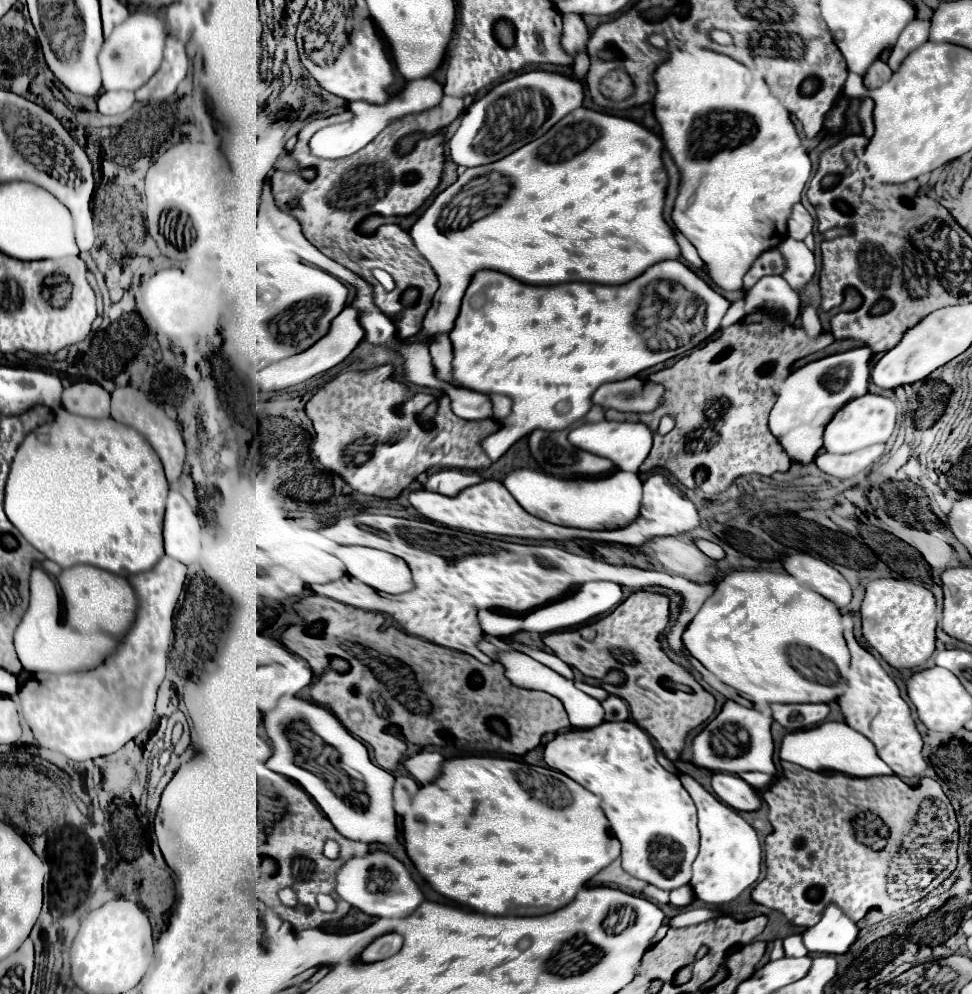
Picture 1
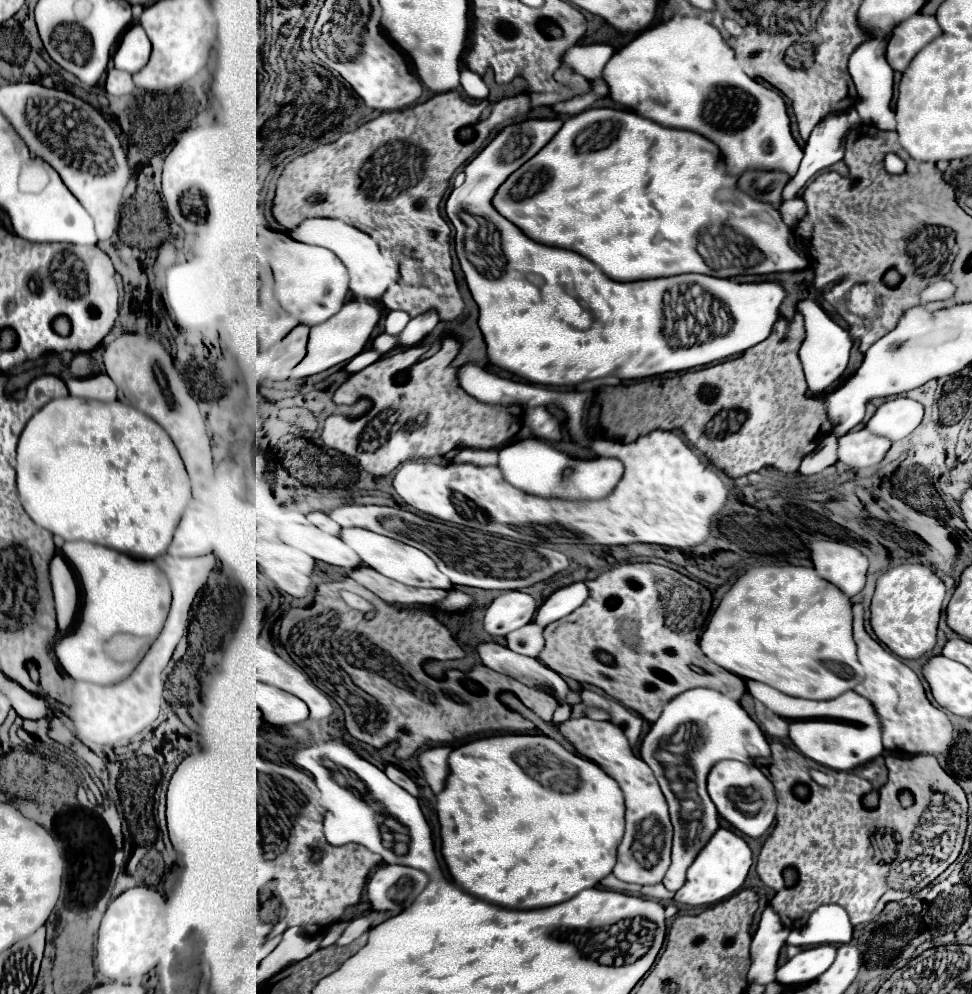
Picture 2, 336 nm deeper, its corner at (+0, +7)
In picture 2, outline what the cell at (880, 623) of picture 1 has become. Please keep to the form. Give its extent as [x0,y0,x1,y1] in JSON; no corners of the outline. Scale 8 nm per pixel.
[870,564,944,660]

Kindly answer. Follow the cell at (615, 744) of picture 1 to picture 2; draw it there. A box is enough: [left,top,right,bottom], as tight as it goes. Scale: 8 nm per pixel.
[560,718,672,886]

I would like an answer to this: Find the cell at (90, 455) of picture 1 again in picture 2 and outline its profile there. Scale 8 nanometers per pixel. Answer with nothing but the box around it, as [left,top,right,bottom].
[16,396,192,560]

